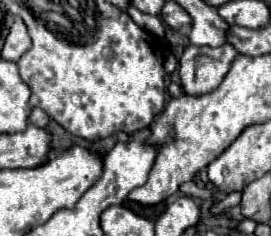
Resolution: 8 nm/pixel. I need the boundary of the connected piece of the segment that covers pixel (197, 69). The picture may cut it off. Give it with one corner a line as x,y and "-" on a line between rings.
229,43
221,47
185,47
179,59
183,91
187,95
203,95
213,91
227,75
235,57
237,51

